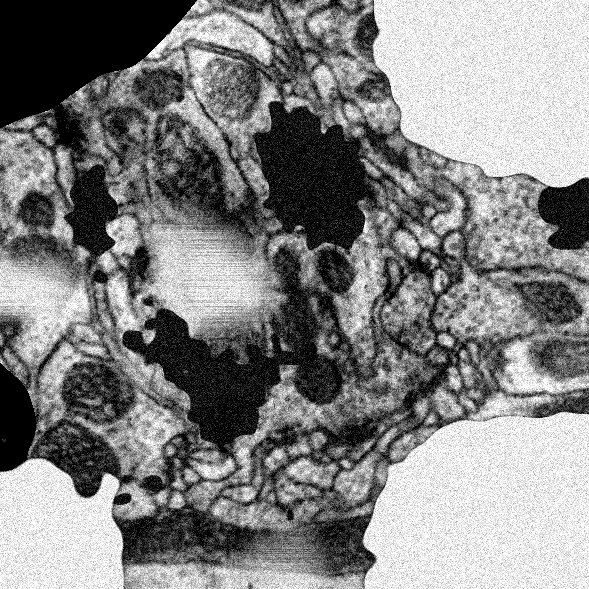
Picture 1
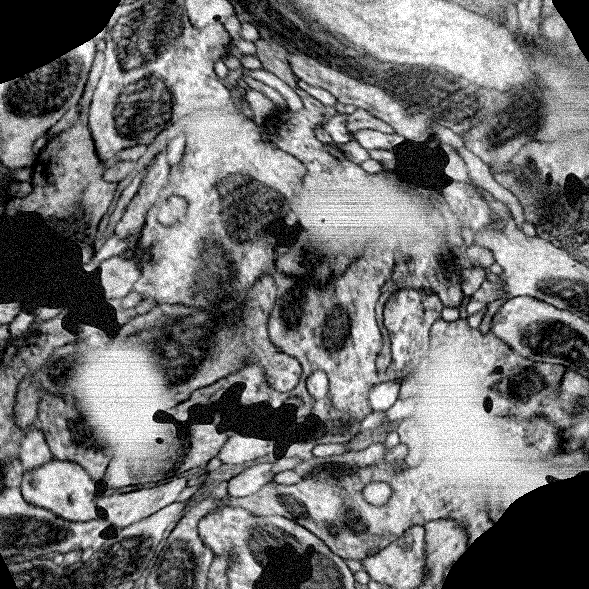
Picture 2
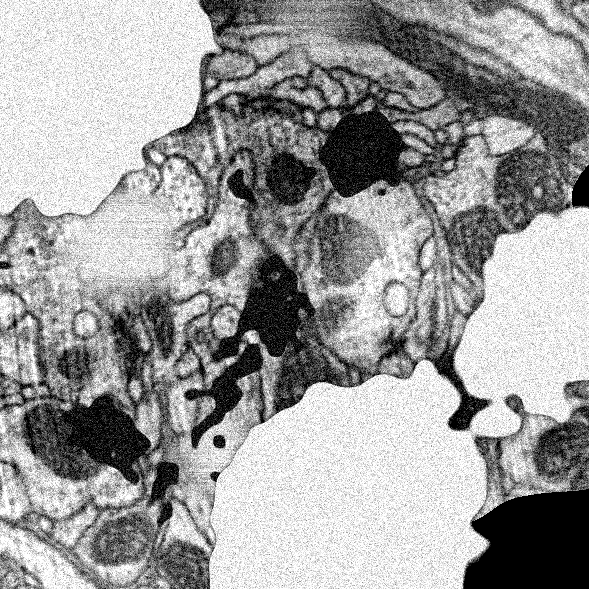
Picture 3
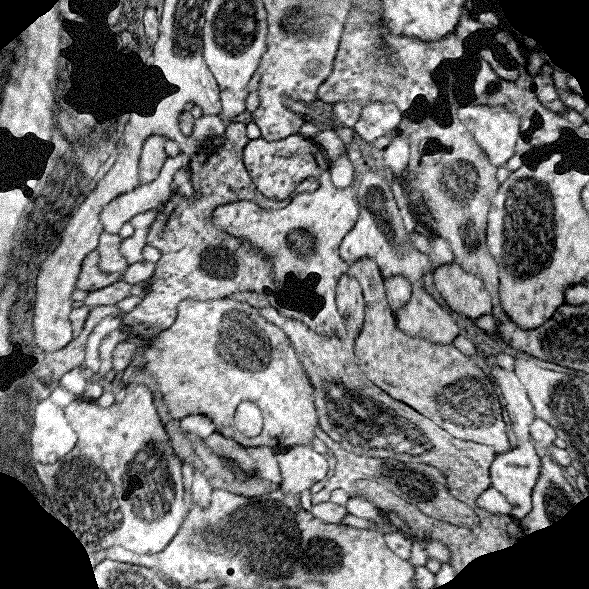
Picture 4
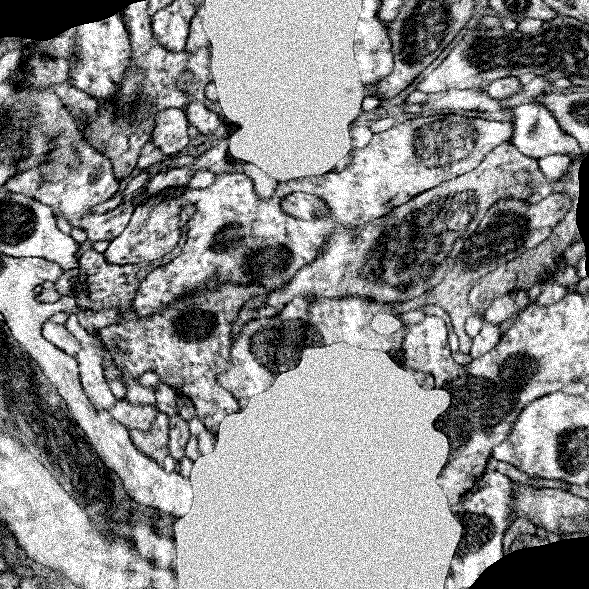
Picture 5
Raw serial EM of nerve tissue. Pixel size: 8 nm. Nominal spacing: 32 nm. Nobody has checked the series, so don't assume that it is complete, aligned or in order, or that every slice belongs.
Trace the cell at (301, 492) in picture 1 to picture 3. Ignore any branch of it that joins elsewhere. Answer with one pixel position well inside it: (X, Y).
(354, 88)

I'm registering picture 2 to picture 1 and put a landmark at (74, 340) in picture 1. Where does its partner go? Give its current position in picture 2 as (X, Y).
(107, 163)

